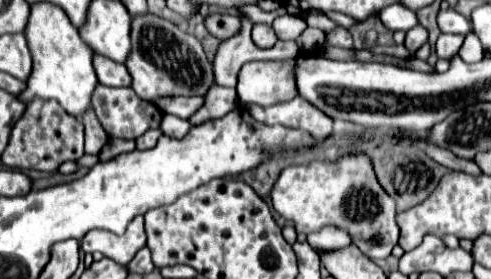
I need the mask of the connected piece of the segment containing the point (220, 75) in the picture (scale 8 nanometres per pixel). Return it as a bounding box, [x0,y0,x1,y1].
[213,18,299,88]

